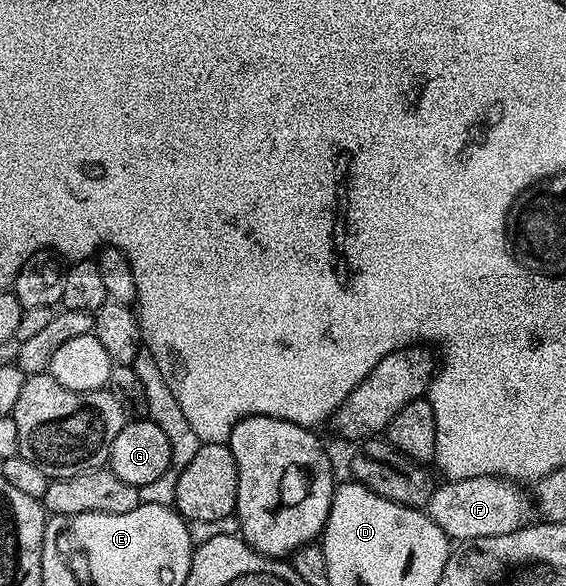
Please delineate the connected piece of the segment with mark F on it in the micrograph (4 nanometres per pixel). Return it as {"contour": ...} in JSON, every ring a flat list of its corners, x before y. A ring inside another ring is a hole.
{"contour":[[495,475,444,481,434,489,426,514,452,541,514,533,520,527,527,527,534,515,533,500,520,487,523,486,519,482]]}

